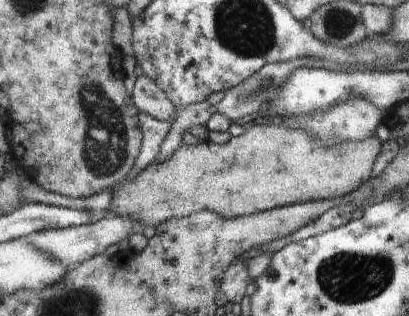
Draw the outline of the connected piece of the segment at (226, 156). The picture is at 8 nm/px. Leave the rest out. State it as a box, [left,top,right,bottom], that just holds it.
[109,120,382,227]

